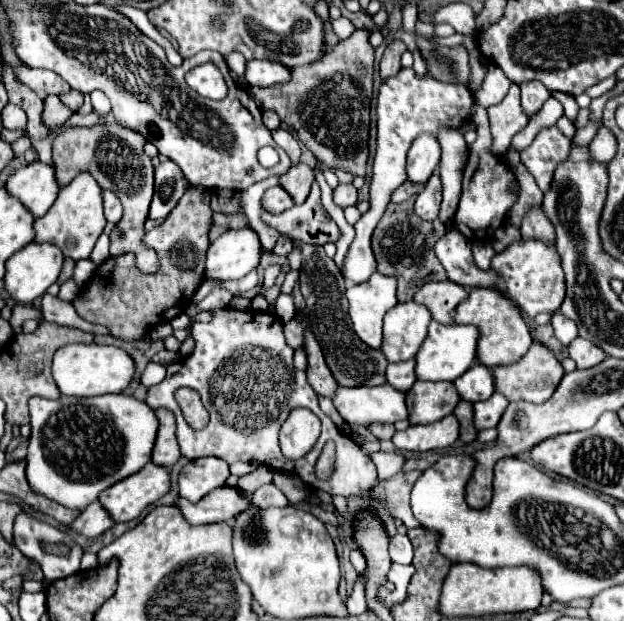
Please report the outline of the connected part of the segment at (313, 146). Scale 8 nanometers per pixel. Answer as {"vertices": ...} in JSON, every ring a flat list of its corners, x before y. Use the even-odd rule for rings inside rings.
{"vertices":[[366,28,354,34,330,54,324,54,310,66,300,66,290,72,290,82,266,88,250,88,250,96,262,110,274,110,280,120,292,128,298,140,326,166,350,174,364,176,368,160,368,126,374,76,374,48,368,42]]}

